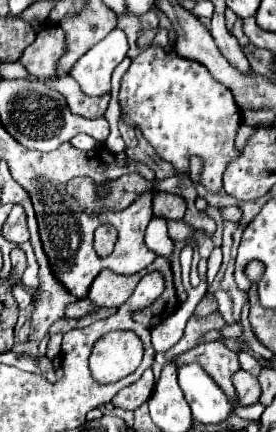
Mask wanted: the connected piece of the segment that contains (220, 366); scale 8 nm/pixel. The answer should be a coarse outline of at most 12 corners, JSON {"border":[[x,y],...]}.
{"border":[[219,340],[177,357],[176,367],[196,362],[235,401],[231,385],[237,353]]}

